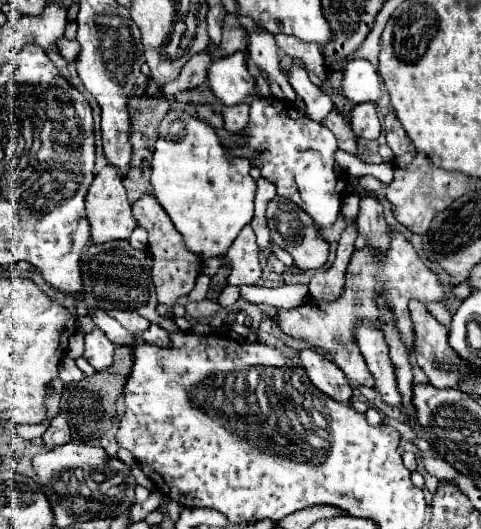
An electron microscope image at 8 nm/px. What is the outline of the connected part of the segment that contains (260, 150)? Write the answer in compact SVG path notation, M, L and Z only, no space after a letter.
M267 97L251 103L249 127L243 133L249 135L249 143L245 147L231 147L231 153L251 159L251 165L259 167L263 177L277 185L277 195L283 197L285 193L287 199L311 215L317 227L331 227L339 217L341 193L347 187L347 175L333 159L337 149L333 131L321 123L313 123L291 103Z

